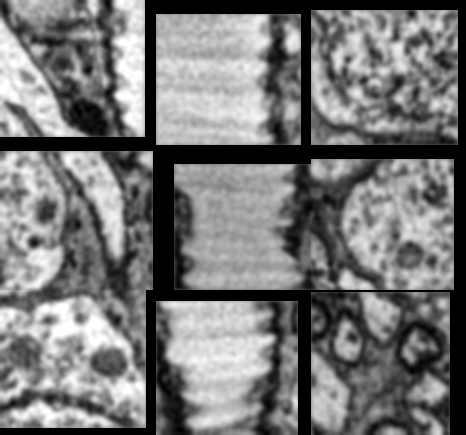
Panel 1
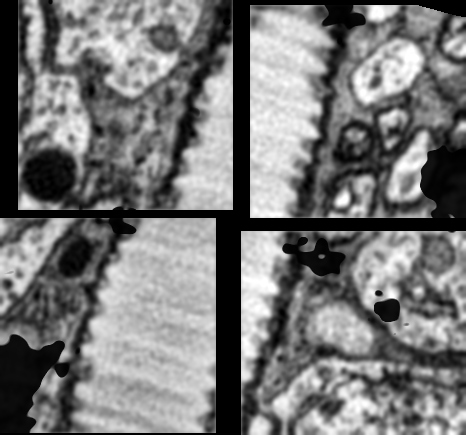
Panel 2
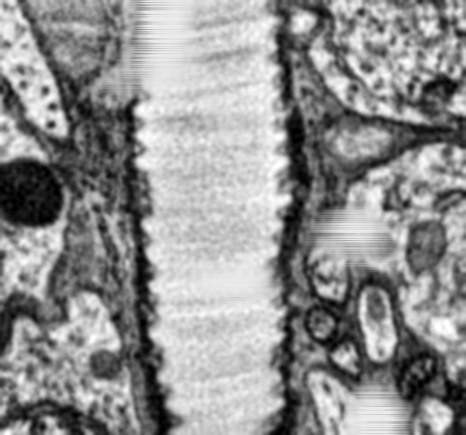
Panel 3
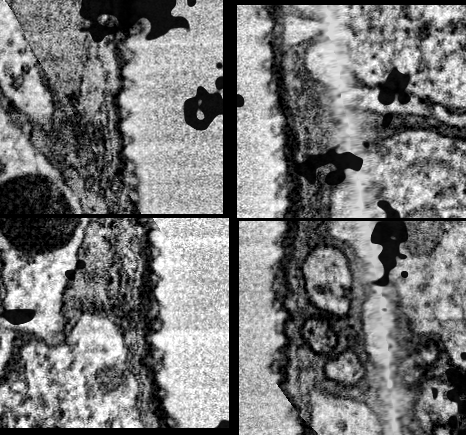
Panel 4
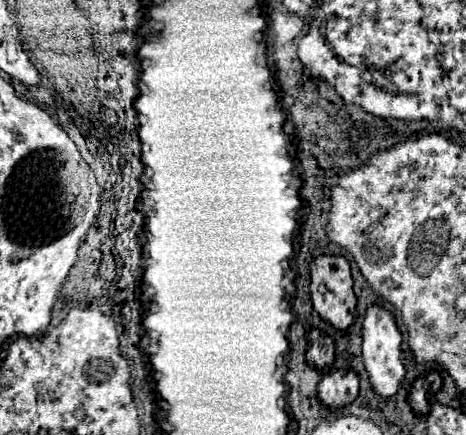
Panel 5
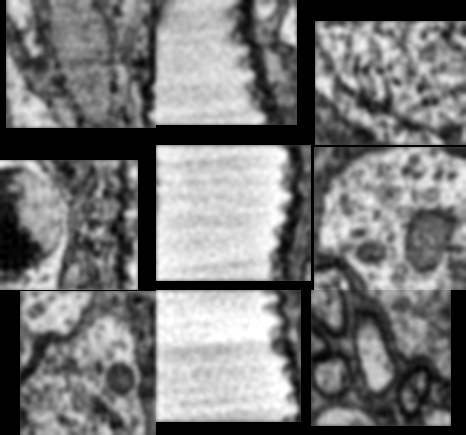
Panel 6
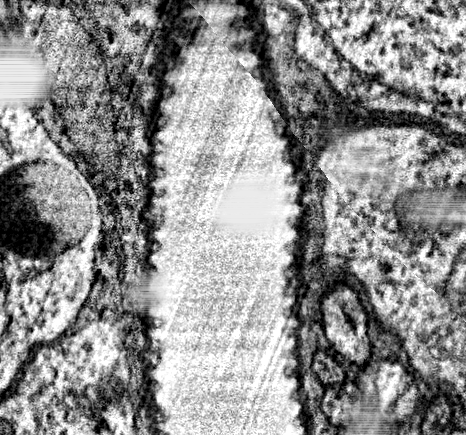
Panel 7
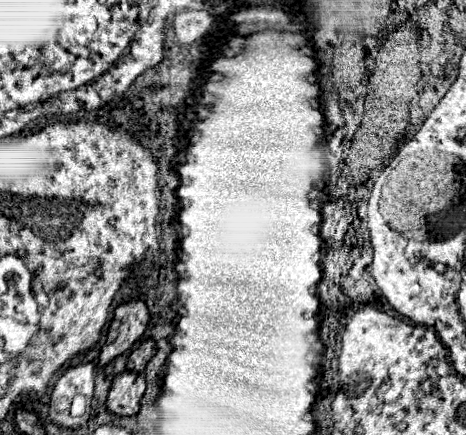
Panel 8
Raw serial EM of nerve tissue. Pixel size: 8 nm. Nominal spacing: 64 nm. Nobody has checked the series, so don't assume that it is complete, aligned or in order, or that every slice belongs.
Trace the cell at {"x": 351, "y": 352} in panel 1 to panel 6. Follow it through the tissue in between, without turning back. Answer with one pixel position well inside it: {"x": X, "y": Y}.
{"x": 333, "y": 375}

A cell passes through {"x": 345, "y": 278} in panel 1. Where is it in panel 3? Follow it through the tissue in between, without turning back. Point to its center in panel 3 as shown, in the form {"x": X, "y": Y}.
{"x": 375, "y": 312}

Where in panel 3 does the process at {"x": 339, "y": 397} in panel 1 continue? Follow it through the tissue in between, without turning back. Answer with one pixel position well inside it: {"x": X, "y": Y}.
{"x": 341, "y": 414}

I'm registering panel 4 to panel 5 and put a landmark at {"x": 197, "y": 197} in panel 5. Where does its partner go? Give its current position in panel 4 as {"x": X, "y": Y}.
{"x": 181, "y": 189}

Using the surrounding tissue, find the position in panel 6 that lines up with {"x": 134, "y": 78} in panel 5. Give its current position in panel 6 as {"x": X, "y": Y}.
{"x": 145, "y": 63}

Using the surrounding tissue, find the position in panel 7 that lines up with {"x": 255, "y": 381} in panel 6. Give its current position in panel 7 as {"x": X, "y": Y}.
{"x": 264, "y": 406}

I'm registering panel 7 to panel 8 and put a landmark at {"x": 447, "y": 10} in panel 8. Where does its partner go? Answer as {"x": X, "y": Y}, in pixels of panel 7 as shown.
{"x": 16, "y": 6}

